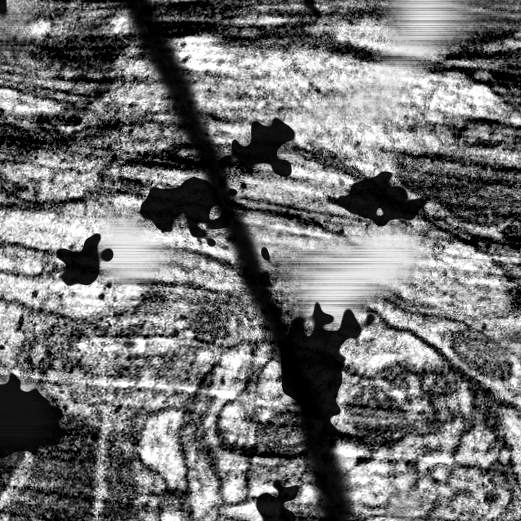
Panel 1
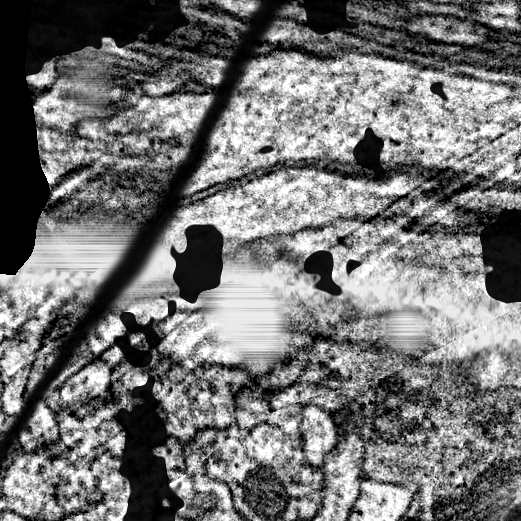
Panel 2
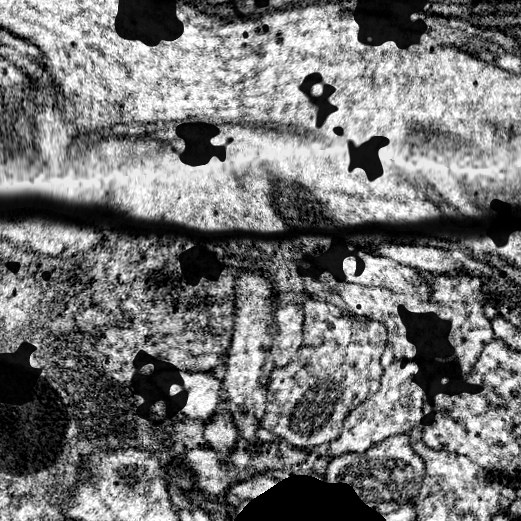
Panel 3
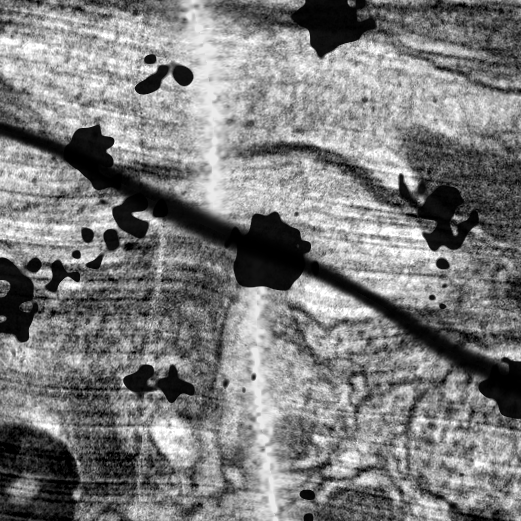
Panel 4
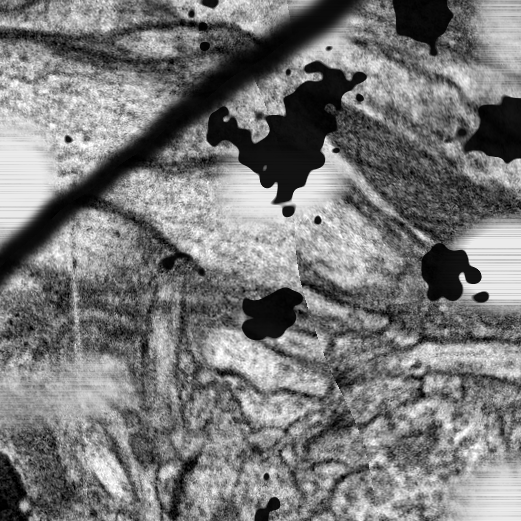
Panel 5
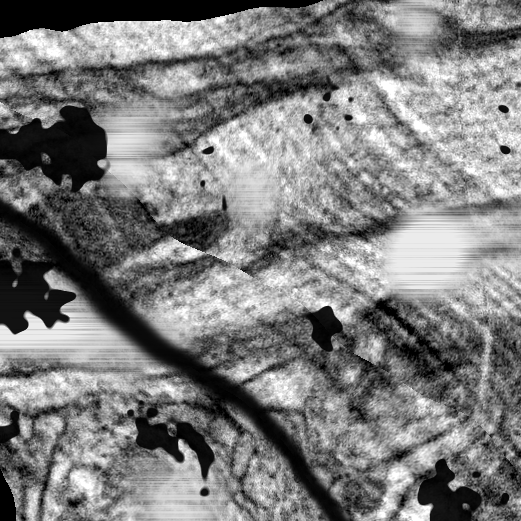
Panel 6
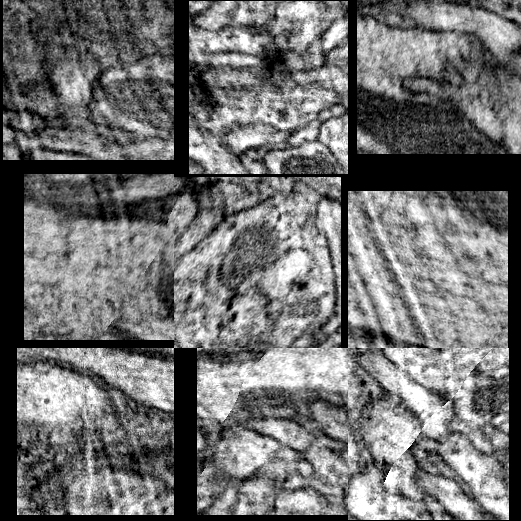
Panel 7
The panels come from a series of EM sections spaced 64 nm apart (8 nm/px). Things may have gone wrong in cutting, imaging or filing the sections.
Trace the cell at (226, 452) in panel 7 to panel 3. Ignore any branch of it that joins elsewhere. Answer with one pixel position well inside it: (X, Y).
(350, 263)

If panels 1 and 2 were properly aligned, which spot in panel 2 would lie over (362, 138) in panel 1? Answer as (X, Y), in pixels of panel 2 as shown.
(221, 144)

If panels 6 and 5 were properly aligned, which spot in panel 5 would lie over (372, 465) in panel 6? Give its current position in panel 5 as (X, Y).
(136, 417)

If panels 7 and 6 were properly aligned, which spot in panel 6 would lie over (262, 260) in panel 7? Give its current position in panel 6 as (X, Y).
(125, 471)

